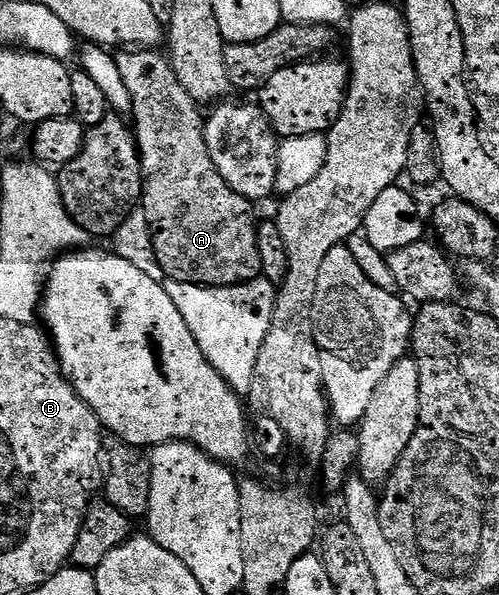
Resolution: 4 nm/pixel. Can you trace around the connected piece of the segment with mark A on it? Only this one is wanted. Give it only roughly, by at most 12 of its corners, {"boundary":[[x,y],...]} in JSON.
{"boundary":[[157,49],[116,56],[166,280],[261,275],[259,219],[215,169]]}

